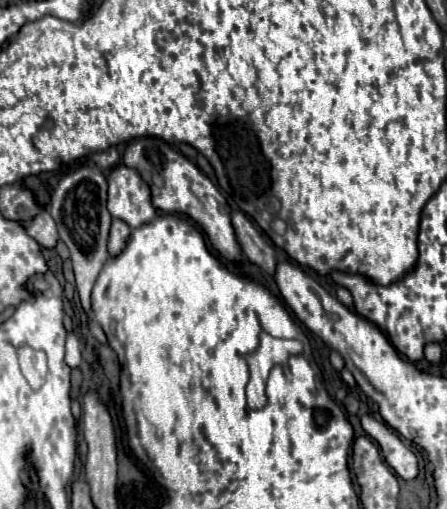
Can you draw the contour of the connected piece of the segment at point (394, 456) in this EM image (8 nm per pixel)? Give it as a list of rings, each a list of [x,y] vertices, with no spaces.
[[[366,414],[361,418],[361,426],[371,439],[379,442],[387,464],[397,472],[397,476],[403,480],[413,480],[419,474],[417,456],[388,425]]]

